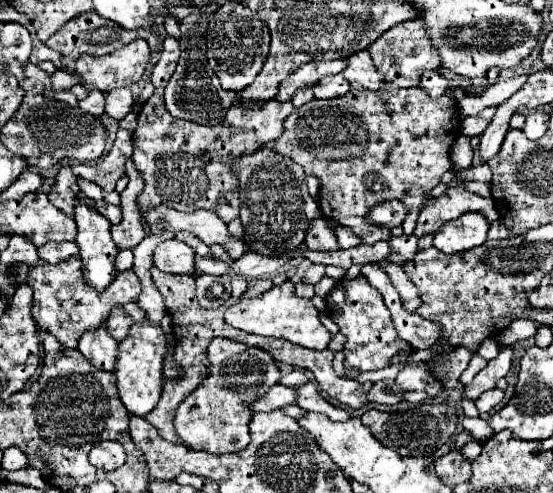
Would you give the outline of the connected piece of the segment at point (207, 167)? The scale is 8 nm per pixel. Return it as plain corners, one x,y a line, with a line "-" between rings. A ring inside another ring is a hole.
174,36
164,38
164,50
158,64
152,70
150,82
154,84
154,94
138,112
138,126
134,130
134,154
132,160
144,178
144,192
138,198
138,206
168,206
180,212
192,212
198,208
216,212
226,224
238,218
240,198
238,198
238,178
226,168
234,156
254,152
268,140
276,140
282,134
284,118
294,110
290,102
268,100
262,108
242,108
232,106
226,120
214,126
194,124
188,120
178,120
170,116
164,106
164,90
172,78
180,58
180,46

